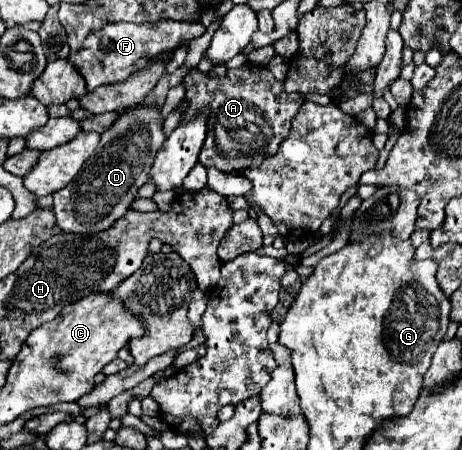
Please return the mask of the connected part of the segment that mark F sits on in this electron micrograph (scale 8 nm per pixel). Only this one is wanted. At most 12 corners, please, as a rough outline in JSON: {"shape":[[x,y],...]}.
{"shape":[[201,22],[107,24],[67,60],[87,90],[123,82]]}

